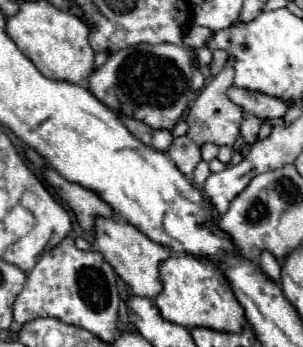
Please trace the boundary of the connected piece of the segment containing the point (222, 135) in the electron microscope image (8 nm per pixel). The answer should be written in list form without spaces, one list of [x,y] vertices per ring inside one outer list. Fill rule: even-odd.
[[[229,57],[227,63],[225,63],[225,67],[223,67],[223,71],[217,77],[213,77],[211,83],[207,83],[201,89],[201,93],[197,95],[195,103],[189,109],[189,115],[185,119],[187,125],[189,125],[187,137],[191,141],[195,141],[199,147],[205,145],[205,143],[233,147],[235,141],[237,141],[237,137],[241,135],[239,127],[241,127],[241,121],[243,121],[243,111],[241,111],[241,107],[237,107],[235,103],[231,103],[229,97],[227,97],[227,89],[233,85],[233,75],[235,75],[235,71],[233,71],[233,59]]]

